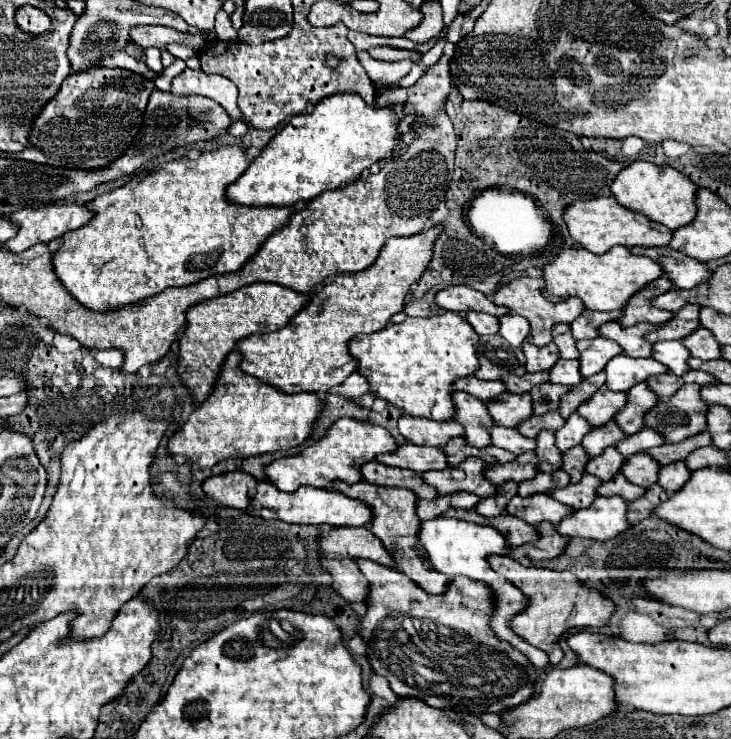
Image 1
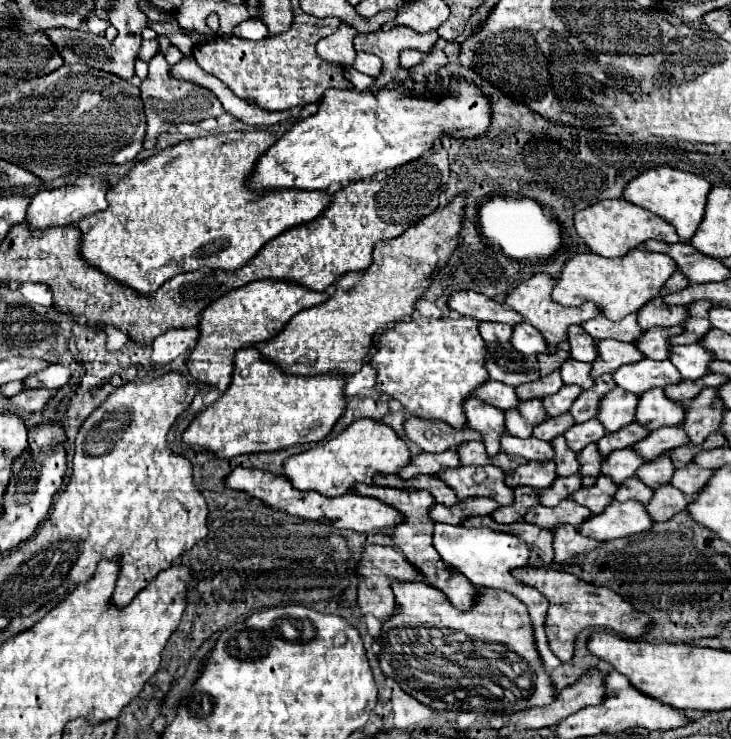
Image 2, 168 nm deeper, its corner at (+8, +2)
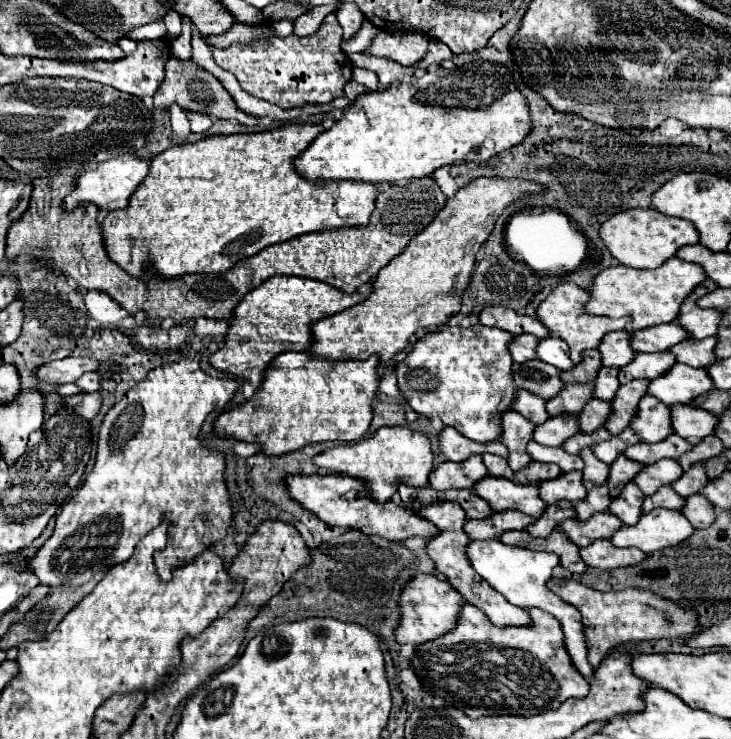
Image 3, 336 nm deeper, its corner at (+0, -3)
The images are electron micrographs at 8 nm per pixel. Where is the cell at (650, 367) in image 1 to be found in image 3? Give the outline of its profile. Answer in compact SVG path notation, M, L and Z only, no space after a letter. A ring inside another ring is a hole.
M676 363L666 375L650 381L650 395L658 397L666 405L692 403L700 393L714 389L714 383L706 369L696 369L684 363Z

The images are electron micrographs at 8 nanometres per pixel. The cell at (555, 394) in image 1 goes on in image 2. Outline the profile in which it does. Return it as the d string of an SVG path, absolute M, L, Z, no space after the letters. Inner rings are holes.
M562 386L556 394L542 398L544 410L548 412L548 416L564 414L564 412L570 410L570 404L574 402L574 398L576 398L580 392L582 392L580 386Z

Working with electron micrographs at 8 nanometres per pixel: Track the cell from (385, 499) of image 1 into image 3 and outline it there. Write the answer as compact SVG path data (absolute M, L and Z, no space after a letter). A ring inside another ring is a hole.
M446 501L446 503L436 503L436 505L428 505L420 509L420 515L430 519L440 533L428 543L428 555L432 557L432 561L436 563L436 569L450 581L450 585L460 591L460 595L464 597L466 603L476 605L480 611L484 611L488 615L488 619L498 625L498 627L506 627L506 625L532 625L532 619L528 615L526 609L514 607L508 601L504 601L504 597L500 597L500 593L496 593L496 589L492 589L474 569L472 563L468 561L468 557L464 557L464 545L468 545L468 541L472 541L466 533L464 533L464 521L466 521L466 513L458 503Z

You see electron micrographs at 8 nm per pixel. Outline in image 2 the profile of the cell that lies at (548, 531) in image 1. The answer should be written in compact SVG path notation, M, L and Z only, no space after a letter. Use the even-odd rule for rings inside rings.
M560 524L560 528L554 530L554 562L562 564L576 554L582 554L582 552L596 548L598 544L600 542L578 534L578 530L574 526Z

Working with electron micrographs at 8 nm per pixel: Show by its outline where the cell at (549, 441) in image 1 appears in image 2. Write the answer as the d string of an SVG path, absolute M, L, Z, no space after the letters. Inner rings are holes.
M556 436L556 440L550 440L552 448L556 448L556 460L552 460L556 464L556 472L558 476L570 476L578 472L578 460L576 460L576 452L572 452L566 446L564 436Z

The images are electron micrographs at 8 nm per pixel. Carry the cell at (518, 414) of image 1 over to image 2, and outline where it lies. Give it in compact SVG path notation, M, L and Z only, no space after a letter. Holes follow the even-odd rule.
M522 400L516 412L504 412L506 416L506 432L520 438L530 438L532 428L546 420L546 412L540 400Z

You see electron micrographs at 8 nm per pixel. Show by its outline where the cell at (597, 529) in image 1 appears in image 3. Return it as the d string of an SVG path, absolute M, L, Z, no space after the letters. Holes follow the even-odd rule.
M652 509L642 515L638 525L624 525L610 539L618 547L638 547L644 553L656 553L680 545L694 533L694 527L680 511Z

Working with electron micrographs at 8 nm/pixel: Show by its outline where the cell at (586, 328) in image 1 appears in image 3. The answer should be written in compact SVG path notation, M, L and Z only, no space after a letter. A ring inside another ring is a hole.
M664 323L656 327L648 327L632 333L632 347L642 353L658 353L668 351L672 345L690 339L690 333L678 323Z

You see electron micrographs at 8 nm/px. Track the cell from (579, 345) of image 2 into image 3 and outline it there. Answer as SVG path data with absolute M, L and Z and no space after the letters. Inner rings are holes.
M626 329L608 333L600 343L598 351L602 353L602 363L606 367L626 367L636 357L636 351L630 345L630 335Z

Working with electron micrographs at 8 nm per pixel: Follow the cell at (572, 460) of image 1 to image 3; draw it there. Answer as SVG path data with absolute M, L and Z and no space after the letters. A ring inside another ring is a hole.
M618 457L612 465L610 465L610 477L608 477L608 489L612 497L618 497L624 489L626 483L634 481L636 473L640 473L640 469L644 469L644 465L628 459L628 457Z

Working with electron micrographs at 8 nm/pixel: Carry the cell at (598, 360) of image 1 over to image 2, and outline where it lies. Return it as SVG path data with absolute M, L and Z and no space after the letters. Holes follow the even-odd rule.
M598 340L596 342L596 360L590 364L590 376L598 378L604 372L614 372L622 364L632 364L644 356L632 344L620 344L618 340Z

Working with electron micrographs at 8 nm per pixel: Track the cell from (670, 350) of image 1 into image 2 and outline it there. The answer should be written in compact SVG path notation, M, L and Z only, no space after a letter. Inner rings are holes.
M700 344L690 346L672 346L672 352L668 352L668 360L678 368L684 380L696 380L704 374L708 374L708 362L712 360L712 354L704 350Z

